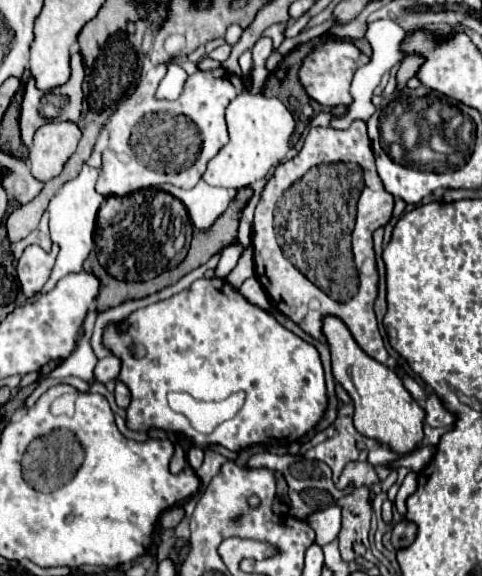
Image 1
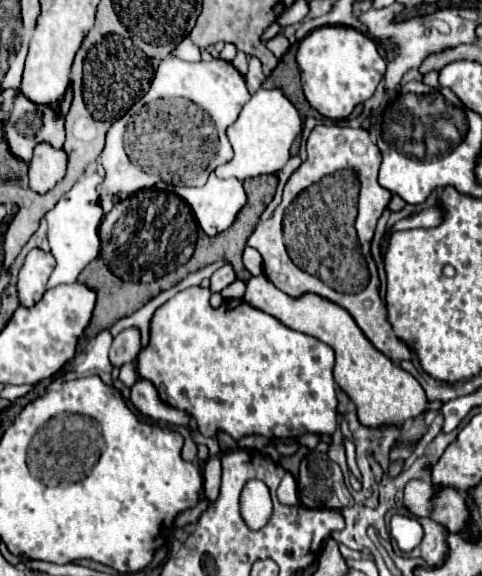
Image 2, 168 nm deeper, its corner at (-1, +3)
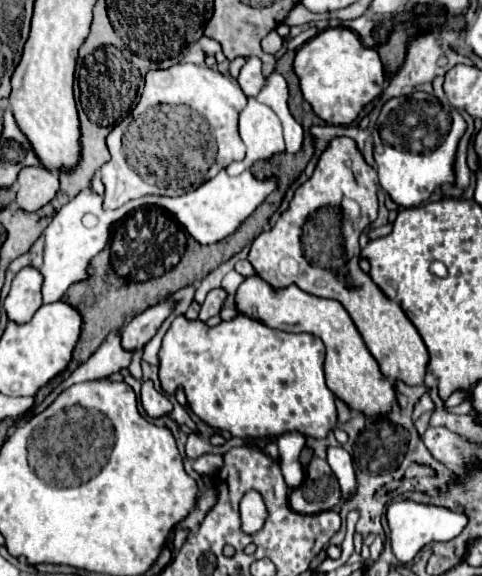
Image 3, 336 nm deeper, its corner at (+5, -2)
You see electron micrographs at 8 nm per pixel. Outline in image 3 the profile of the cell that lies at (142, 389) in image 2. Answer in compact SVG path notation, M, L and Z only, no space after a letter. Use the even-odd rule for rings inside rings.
M146 380L142 384L142 406L148 412L148 416L152 416L152 418L160 418L160 416L172 412L172 402L168 400L166 394L162 394L154 388L152 380Z

